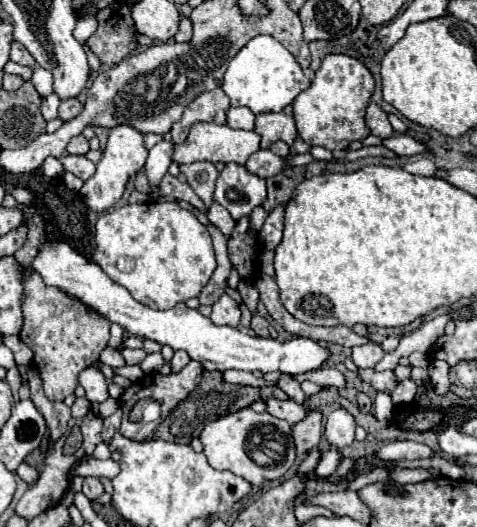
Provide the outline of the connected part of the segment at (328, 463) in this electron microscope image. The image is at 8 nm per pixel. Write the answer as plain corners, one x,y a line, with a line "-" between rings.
336,449
326,451
326,453
322,455
318,467
316,467
316,475
318,475
318,477
330,477
330,475
336,471
336,467
340,465
340,459
342,459
342,455
340,455

